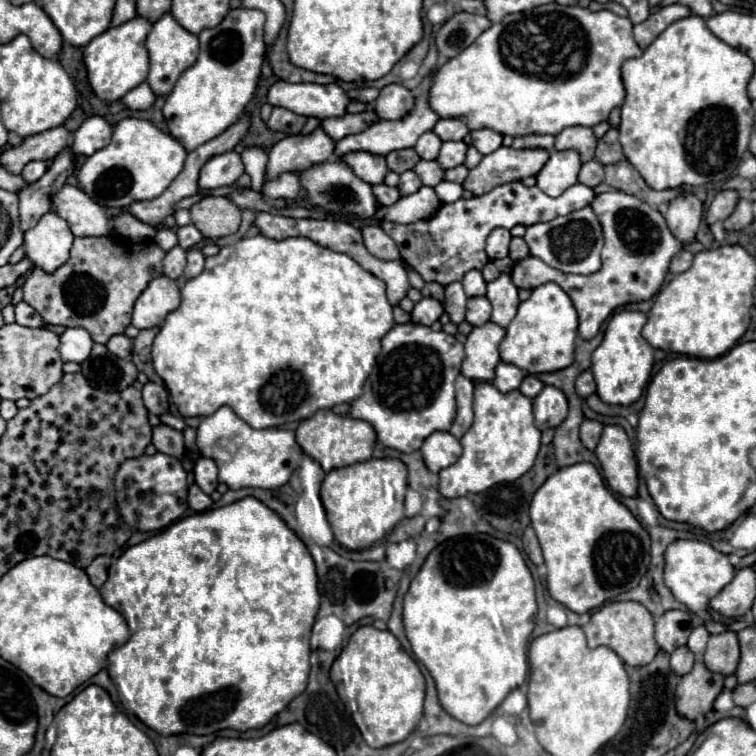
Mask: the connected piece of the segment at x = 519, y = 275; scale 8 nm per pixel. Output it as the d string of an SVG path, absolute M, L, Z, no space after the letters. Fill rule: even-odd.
M623 191L601 193L593 199L591 209L597 213L603 225L605 247L601 251L603 267L593 275L567 275L561 273L541 259L529 255L515 263L511 271L511 279L521 289L535 289L543 283L557 283L573 301L579 313L579 337L593 339L603 325L603 321L617 309L627 303L649 301L665 281L669 263L673 255L677 255L683 245L669 231L663 215L637 199L635 195L627 195Z

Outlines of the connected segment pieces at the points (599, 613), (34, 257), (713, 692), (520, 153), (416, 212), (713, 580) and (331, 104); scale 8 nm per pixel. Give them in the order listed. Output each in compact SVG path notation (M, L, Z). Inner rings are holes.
M619 601L619 603L607 603L601 609L597 609L591 615L591 621L583 627L583 631L587 635L589 647L605 645L613 649L623 659L623 663L631 667L643 667L643 665L649 665L659 651L653 639L653 625L655 625L653 615L641 603Z
M55 209L45 213L37 225L25 231L25 251L33 265L55 271L69 259L73 233L63 217Z
M695 663L693 671L689 675L683 675L679 685L677 685L677 691L675 691L677 713L683 719L695 721L697 715L705 715L705 713L709 713L713 709L713 701L717 699L717 695L721 691L723 691L723 677L721 675L713 675L711 671L707 671L707 667L703 663Z
M499 147L497 151L485 155L483 161L469 171L469 179L465 179L463 187L473 195L483 195L503 183L537 175L549 157L551 151L547 149Z
M421 187L417 193L401 197L393 207L383 207L375 215L375 219L377 221L393 219L395 223L413 223L417 219L427 219L429 215L433 215L433 211L437 211L439 205L441 201L435 195L435 191L431 187Z
M673 541L665 551L665 585L671 589L677 601L681 601L695 615L701 615L705 619L705 629L711 635L725 633L727 629L723 623L715 623L709 619L707 615L709 599L717 595L727 583L731 583L733 575L735 575L735 569L729 563L727 555L715 551L711 545L703 541Z
M277 81L271 85L267 101L271 105L285 107L293 113L317 119L343 117L347 113L349 97L337 85L317 85L317 83L285 83Z

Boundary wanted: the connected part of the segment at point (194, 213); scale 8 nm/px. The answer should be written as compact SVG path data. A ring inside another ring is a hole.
M205 197L195 203L189 213L193 225L209 239L231 235L241 223L241 209L227 197Z

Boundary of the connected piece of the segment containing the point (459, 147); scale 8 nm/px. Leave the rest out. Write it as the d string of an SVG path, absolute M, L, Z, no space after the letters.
M447 141L441 147L441 155L437 157L437 163L441 163L443 169L451 169L465 163L467 145L463 141Z

